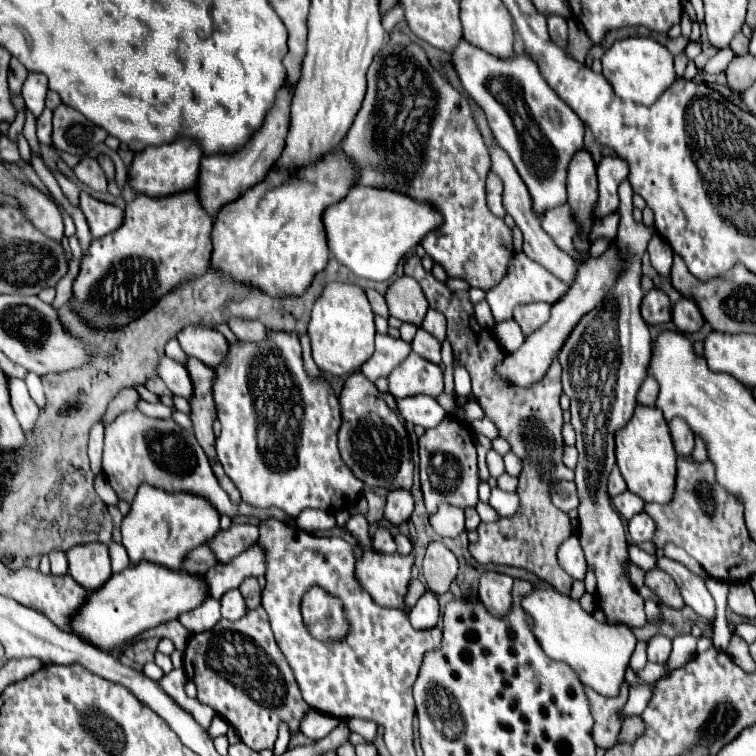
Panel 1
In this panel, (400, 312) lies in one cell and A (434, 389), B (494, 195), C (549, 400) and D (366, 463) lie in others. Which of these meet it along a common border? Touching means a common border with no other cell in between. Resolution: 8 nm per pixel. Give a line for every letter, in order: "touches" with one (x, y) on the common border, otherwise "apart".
A: apart
B: apart
C: touches (421, 288)
D: apart

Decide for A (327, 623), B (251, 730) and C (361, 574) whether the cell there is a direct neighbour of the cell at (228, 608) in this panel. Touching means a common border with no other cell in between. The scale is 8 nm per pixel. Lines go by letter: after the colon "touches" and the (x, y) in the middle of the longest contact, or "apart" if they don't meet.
A: apart
B: touches (236, 619)
C: apart

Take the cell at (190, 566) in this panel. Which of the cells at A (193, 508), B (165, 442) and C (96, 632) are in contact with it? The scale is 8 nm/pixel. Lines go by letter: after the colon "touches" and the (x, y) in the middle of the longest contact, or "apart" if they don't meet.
A: touches (189, 552)
B: apart
C: touches (191, 573)

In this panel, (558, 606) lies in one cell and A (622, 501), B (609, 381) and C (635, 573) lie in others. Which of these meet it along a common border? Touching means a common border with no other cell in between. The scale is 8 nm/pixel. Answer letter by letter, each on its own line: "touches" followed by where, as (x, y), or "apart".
A: apart
B: touches (619, 622)
C: apart

